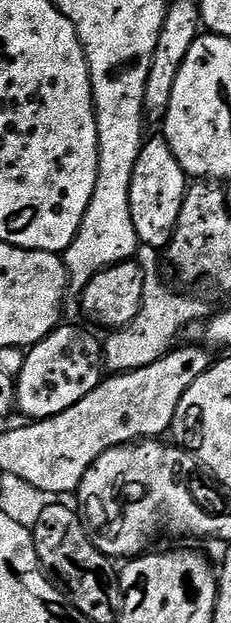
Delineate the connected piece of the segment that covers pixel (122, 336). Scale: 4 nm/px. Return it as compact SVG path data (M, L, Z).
M153 273L146 276L143 304L136 319L123 330L108 334L108 339L105 339L105 363L112 372L136 371L145 365L153 365L176 346L175 338L194 319L199 319L206 313L207 307L203 304L206 302L194 298L182 299L178 295L180 292L175 291L170 291Z

